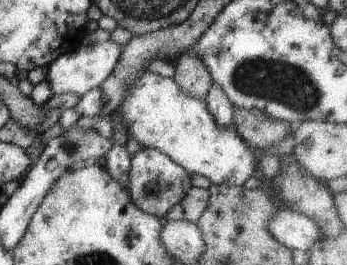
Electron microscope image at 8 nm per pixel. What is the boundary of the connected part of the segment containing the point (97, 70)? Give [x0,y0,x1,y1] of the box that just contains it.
[45,38,123,101]

